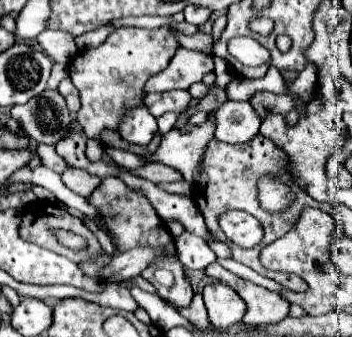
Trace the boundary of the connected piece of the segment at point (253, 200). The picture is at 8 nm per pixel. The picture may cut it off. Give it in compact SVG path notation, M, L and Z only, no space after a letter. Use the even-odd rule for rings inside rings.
M255 136L251 142L245 142L245 144L225 144L225 142L219 142L219 140L211 140L209 146L207 146L207 152L205 152L205 172L201 174L201 180L195 184L195 192L193 192L193 200L197 204L197 208L201 210L203 218L205 218L205 224L209 228L209 232L219 238L221 242L229 242L219 224L217 224L217 218L219 214L225 210L225 208L237 208L237 210L245 210L249 214L253 214L261 224L263 224L263 230L265 230L265 238L259 242L259 246L255 248L239 248L239 246L233 246L229 242L229 248L231 248L231 258L253 268L255 272L259 272L259 252L261 248L265 248L267 244L271 244L273 240L281 238L291 226L293 222L297 220L297 214L303 206L321 206L319 202L315 202L303 188L291 188L291 192L295 194L295 206L291 204L291 208L287 208L287 212L267 212L259 200L257 200L257 182L259 182L259 176L267 176L267 172L271 172L273 176L289 176L287 172L287 166L285 166L285 160L283 160L283 152L267 138L263 136Z

